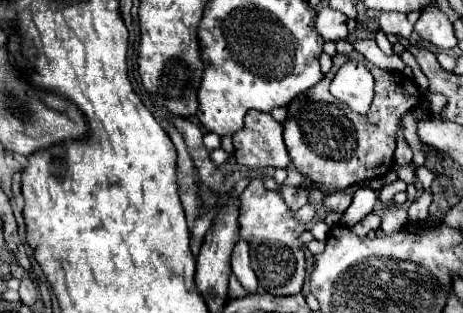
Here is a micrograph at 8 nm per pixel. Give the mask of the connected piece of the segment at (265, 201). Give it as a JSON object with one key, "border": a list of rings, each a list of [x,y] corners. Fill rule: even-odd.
{"border":[[[259,178],[241,194],[241,238],[251,246],[251,268],[259,278],[259,286],[273,296],[291,296],[299,294],[305,280],[305,254],[299,236],[307,226],[295,220],[295,214],[287,208],[285,200],[277,190],[267,190]]]}

